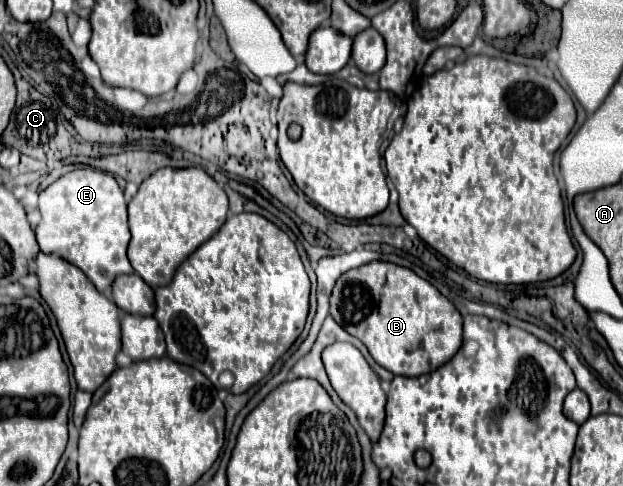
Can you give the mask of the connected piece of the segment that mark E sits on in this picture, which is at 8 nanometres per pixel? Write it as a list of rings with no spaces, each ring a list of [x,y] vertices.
[[[96,168],[68,172],[42,190],[38,206],[42,214],[42,220],[36,228],[40,250],[44,254],[56,254],[80,268],[98,292],[108,290],[116,276],[134,272],[126,256],[130,242],[126,200],[112,174]]]

